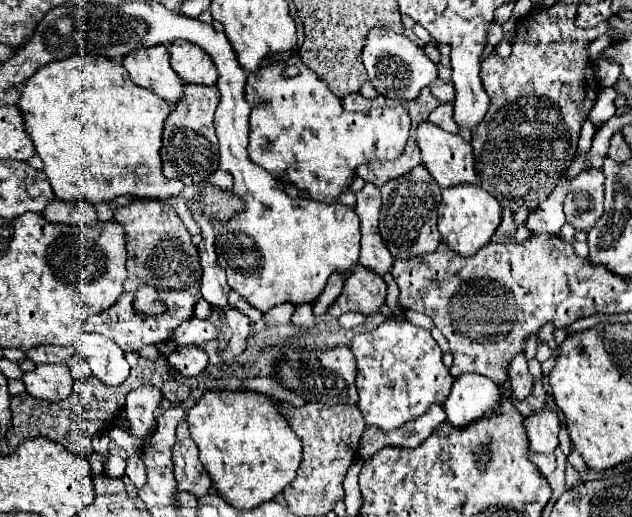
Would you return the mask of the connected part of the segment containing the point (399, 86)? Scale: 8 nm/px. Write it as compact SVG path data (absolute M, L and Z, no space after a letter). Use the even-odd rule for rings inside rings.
M371 28L367 34L367 42L363 48L363 66L369 74L371 84L375 90L391 100L399 102L413 102L419 92L435 82L439 78L437 64L433 64L421 46L411 42L407 36L397 34L393 30L383 30L383 28Z

